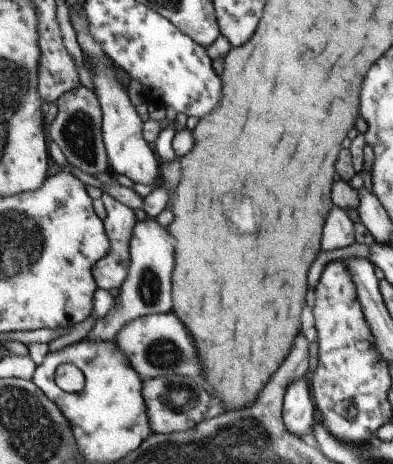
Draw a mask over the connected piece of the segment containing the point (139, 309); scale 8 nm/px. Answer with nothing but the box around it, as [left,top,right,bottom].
[85,215,175,341]

